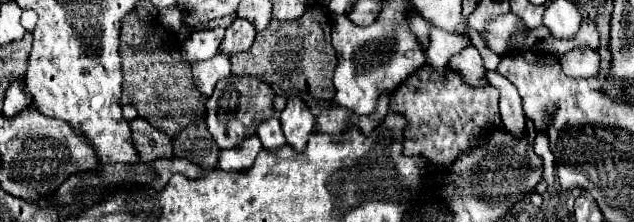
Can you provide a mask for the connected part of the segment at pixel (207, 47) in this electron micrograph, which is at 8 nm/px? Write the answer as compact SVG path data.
M205 28L205 30L195 30L189 40L181 46L181 54L189 64L195 64L197 60L207 60L213 58L219 50L219 44L223 40L225 28Z

